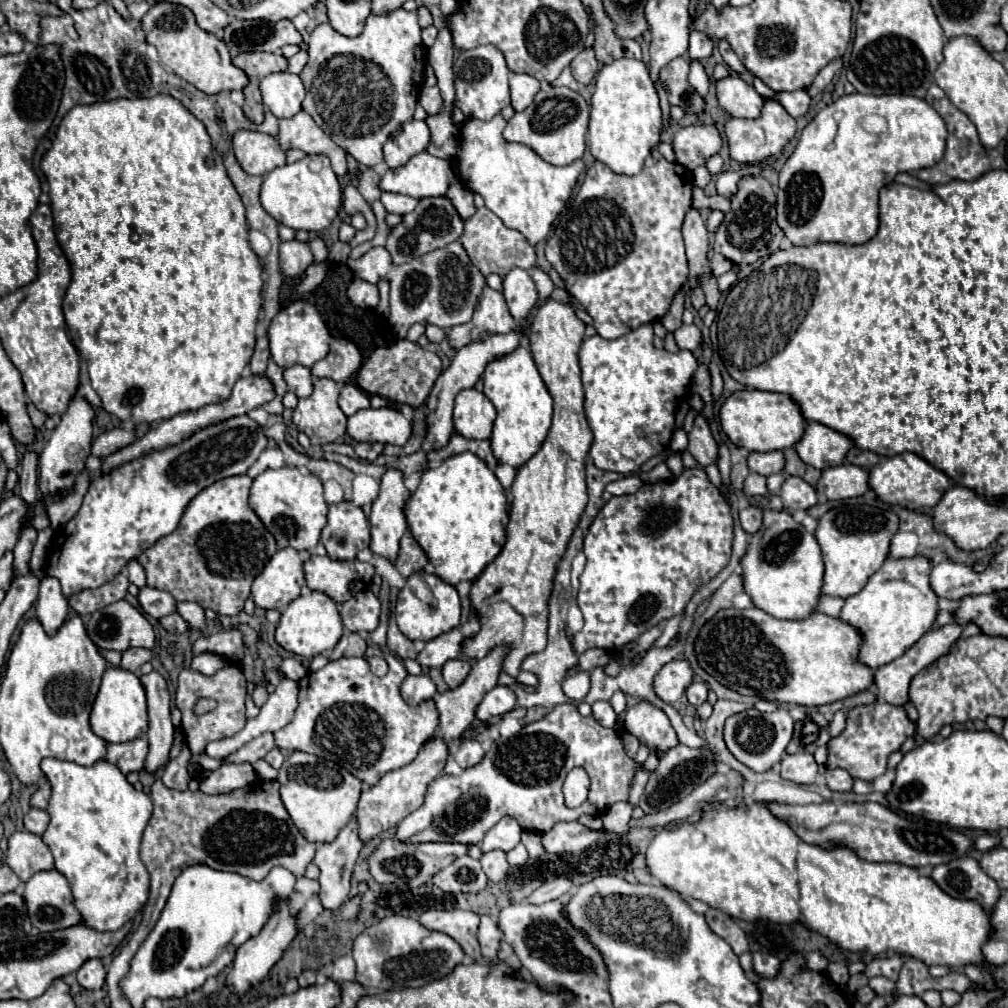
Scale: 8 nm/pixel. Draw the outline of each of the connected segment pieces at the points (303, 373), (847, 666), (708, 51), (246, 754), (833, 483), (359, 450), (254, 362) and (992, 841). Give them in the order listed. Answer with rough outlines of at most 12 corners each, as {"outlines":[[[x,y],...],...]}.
{"outlines":[[[306,366],[284,368],[288,390],[298,398],[310,396],[314,386]],[[726,608],[702,670],[738,694],[822,706],[870,688],[858,630],[822,612]],[[690,32],[690,58],[712,56],[712,40],[704,32]],[[270,732],[226,756],[226,764],[242,764],[264,758],[274,748]],[[854,464],[822,470],[816,492],[828,500],[862,496],[868,472]],[[362,442],[354,446],[360,460],[374,462],[382,452],[380,442]],[[260,338],[250,360],[250,372],[262,376],[270,360],[268,338]],[[982,834],[974,840],[980,852],[1000,844],[1000,836]]]}

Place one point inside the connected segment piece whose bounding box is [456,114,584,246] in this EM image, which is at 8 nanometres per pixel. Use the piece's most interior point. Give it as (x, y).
(527, 194)

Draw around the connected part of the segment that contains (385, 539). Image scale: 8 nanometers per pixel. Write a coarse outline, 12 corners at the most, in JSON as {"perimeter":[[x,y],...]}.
{"perimeter":[[388,468],[372,502],[372,552],[398,554],[406,532],[404,474]]}

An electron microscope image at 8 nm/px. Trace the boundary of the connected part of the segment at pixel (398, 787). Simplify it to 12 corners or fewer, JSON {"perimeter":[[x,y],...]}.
{"perimeter":[[428,740],[414,762],[362,792],[356,818],[364,844],[424,802],[448,758]]}

